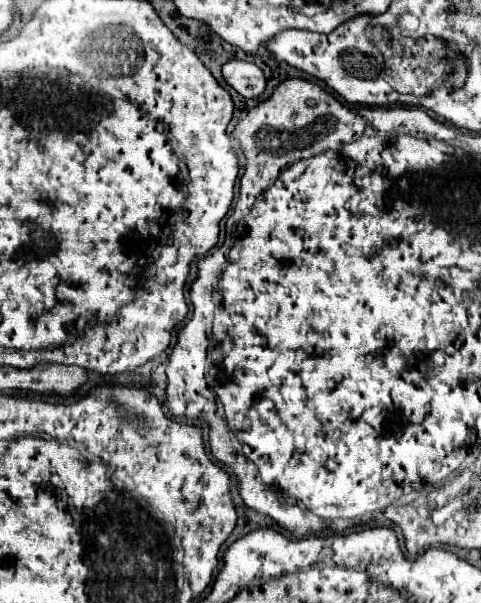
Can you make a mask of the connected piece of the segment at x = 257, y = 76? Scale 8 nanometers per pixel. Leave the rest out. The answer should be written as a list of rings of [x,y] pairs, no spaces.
[[[230,60],[224,64],[222,74],[224,74],[224,80],[244,98],[260,96],[266,86],[262,70],[252,62]]]

